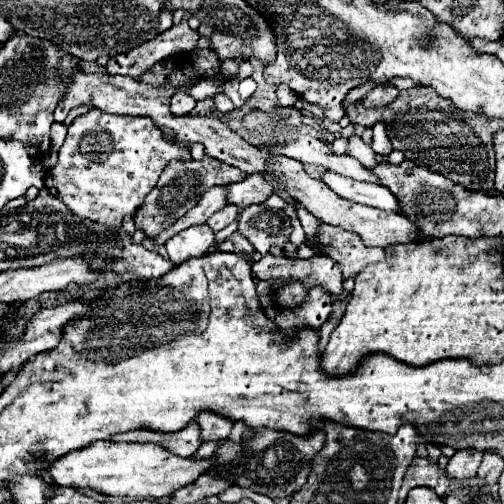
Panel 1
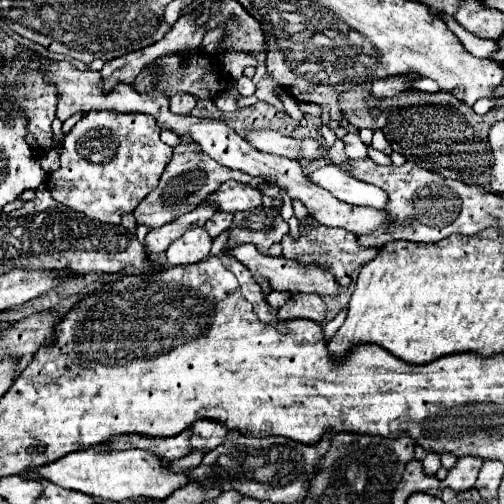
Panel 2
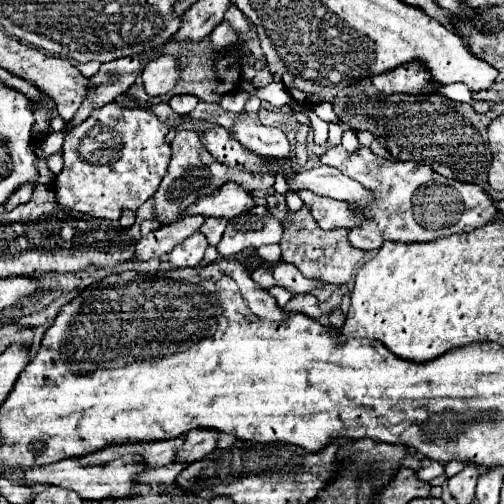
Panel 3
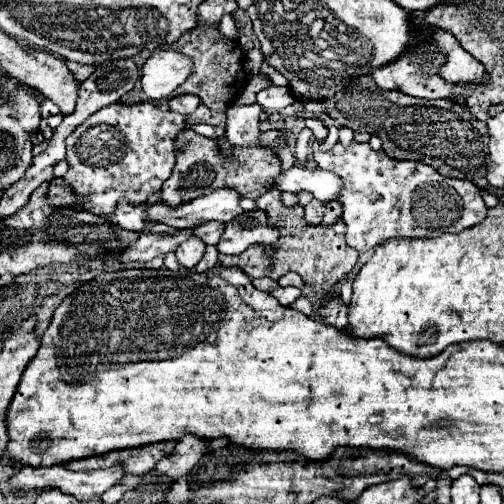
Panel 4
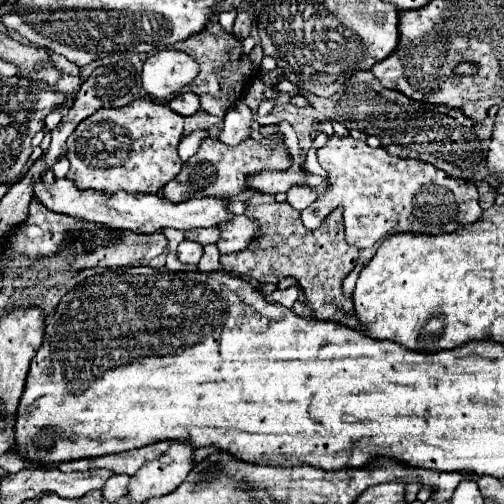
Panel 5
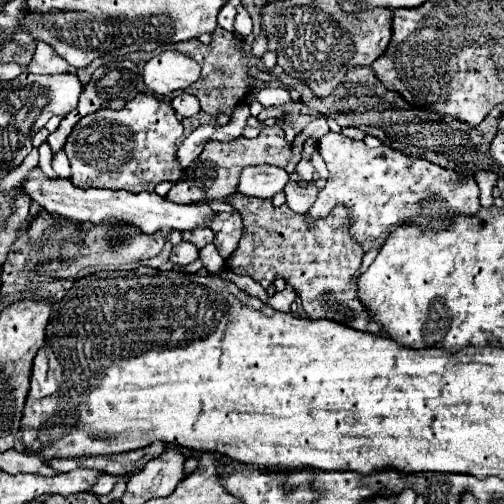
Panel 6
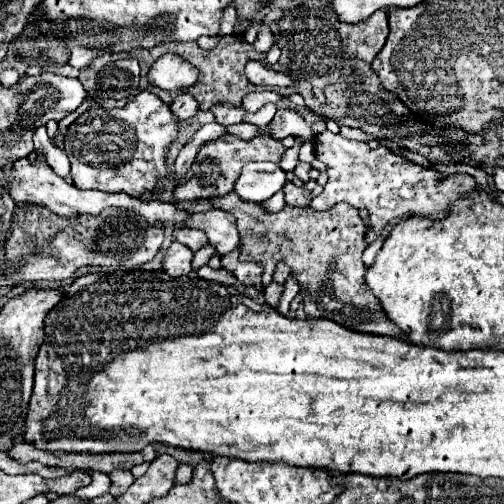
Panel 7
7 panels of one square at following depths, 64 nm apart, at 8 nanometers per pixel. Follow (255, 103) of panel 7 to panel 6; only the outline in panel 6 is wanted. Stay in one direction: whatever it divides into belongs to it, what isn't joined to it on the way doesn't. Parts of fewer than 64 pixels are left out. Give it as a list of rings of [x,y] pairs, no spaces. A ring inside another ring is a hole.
[[[262,88],[256,94],[256,100],[262,102],[262,106],[282,106],[292,102],[288,90],[284,88]]]

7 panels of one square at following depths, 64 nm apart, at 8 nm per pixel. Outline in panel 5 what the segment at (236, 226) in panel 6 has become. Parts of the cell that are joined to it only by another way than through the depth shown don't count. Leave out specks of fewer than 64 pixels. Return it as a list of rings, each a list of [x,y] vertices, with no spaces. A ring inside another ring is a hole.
[[[234,216],[232,220],[220,224],[220,230],[222,236],[216,244],[220,254],[242,252],[248,246],[248,242],[260,236],[260,224],[256,224],[256,220],[250,220],[248,216]]]

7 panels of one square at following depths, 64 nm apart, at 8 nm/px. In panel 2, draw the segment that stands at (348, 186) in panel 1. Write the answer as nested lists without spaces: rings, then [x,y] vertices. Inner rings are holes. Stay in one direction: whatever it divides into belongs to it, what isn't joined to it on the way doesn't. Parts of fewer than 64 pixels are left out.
[[[334,164],[314,170],[312,174],[308,174],[308,178],[314,184],[320,184],[328,192],[332,192],[338,200],[354,204],[354,206],[370,206],[370,208],[384,210],[388,204],[388,196],[382,188],[376,188],[374,184],[362,182],[362,180],[356,180],[350,174],[336,168]]]

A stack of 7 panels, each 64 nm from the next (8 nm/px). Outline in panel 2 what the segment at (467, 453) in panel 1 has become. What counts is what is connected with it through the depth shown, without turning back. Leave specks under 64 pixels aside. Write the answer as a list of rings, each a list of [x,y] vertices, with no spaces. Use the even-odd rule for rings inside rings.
[[[460,456],[454,464],[452,470],[448,470],[448,476],[442,481],[442,489],[449,487],[458,492],[470,490],[476,482],[478,470],[484,460],[474,458],[474,456]]]

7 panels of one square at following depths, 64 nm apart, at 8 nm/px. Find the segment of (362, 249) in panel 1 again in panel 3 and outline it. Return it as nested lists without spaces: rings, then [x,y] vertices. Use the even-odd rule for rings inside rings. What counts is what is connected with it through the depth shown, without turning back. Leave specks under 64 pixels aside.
[[[282,194],[268,196],[268,210],[284,222],[284,238],[280,242],[282,248],[282,260],[294,262],[298,270],[308,278],[318,278],[330,284],[342,284],[344,280],[350,280],[354,268],[364,260],[366,252],[358,250],[348,240],[348,230],[336,228],[336,230],[322,230],[316,220],[312,220],[312,214],[304,206],[300,212],[286,212],[286,200]],[[286,214],[290,216],[290,222],[286,220]]]

